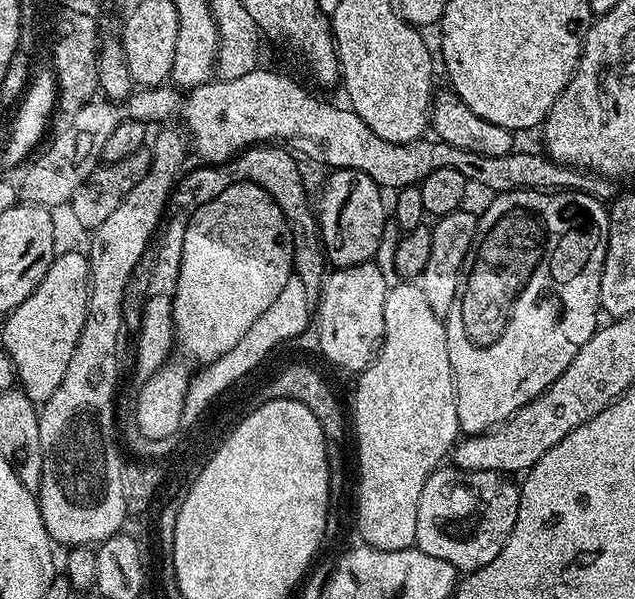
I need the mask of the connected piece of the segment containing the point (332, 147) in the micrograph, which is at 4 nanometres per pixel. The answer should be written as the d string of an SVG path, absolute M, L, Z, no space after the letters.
M256 68L253 72L249 72L245 76L237 76L237 80L229 80L228 78L222 80L212 80L188 89L186 92L180 93L174 85L164 84L161 86L149 86L146 88L139 88L132 93L131 97L127 99L125 105L118 102L108 102L106 100L92 100L86 102L83 105L72 105L72 110L68 112L64 118L56 117L53 122L53 132L55 128L55 139L47 146L47 151L32 164L31 170L27 170L23 174L23 179L17 182L17 194L24 203L32 206L46 206L48 208L61 205L63 203L70 203L71 198L75 195L75 191L80 190L83 187L83 183L86 182L88 174L94 172L100 165L103 149L105 148L105 140L109 140L109 132L113 132L113 128L117 128L117 124L121 124L125 119L132 118L138 122L145 122L148 124L154 124L154 122L163 122L159 124L167 124L170 118L180 118L184 122L182 125L185 127L186 137L189 139L189 146L192 151L195 150L200 154L204 163L219 163L227 162L235 155L242 153L243 150L251 146L257 146L260 144L270 143L272 140L281 140L277 138L308 138L311 142L319 142L319 146L323 149L323 158L328 162L328 167L336 170L356 170L357 172L365 172L380 188L386 188L391 192L398 192L403 189L404 186L414 186L425 176L429 176L429 172L437 172L437 168L457 168L457 172L461 172L461 176L465 176L468 183L474 184L475 182L479 186L484 186L485 189L491 190L495 194L504 194L510 190L580 190L586 194L591 194L594 198L600 200L611 200L616 197L617 189L615 190L616 183L610 178L604 178L602 174L594 172L584 172L579 168L572 168L570 166L563 166L560 162L553 161L552 158L548 158L546 153L538 152L539 154L518 154L518 152L512 152L505 156L481 156L477 152L469 152L468 150L462 150L461 148L453 148L448 142L440 142L438 140L420 140L418 142L386 142L381 140L381 136L377 136L377 132L373 132L373 128L369 128L369 124L365 124L365 120L361 120L361 116L357 116L350 108L346 105L334 106L331 102L322 102L319 98L314 98L309 91L303 86L298 86L293 79L287 74L274 74L271 70L263 70L264 68Z

